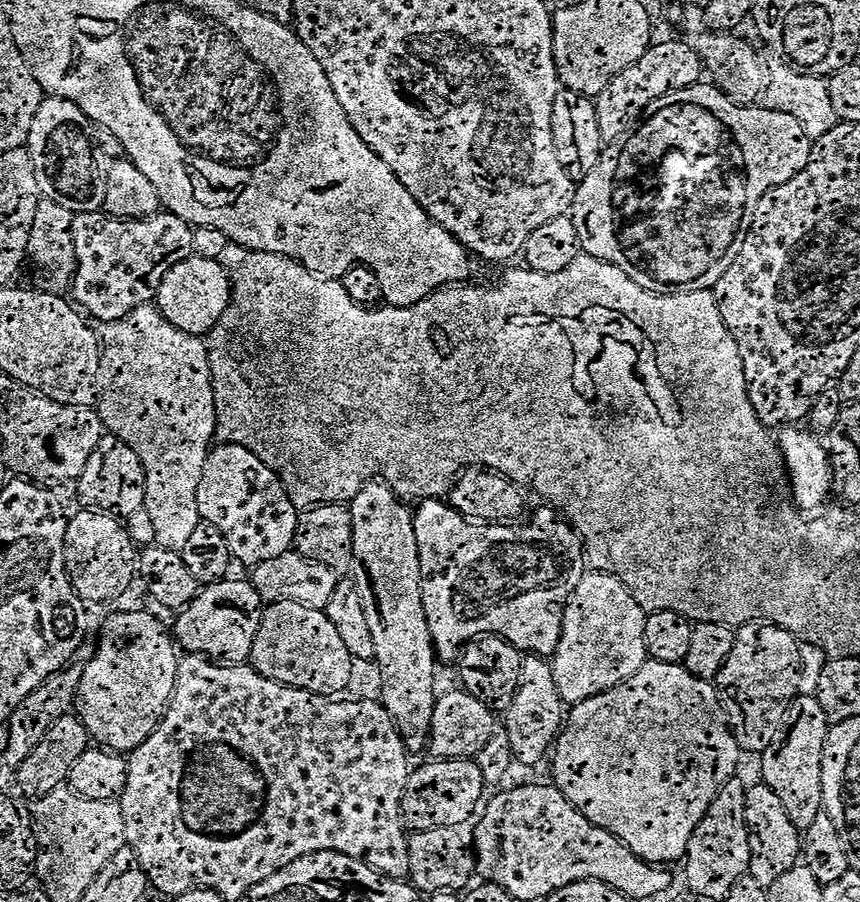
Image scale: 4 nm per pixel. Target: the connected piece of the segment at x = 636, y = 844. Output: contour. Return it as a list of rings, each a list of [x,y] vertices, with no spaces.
[[[653,663],[646,676],[648,684],[634,689],[608,716],[598,713],[577,734],[572,749],[556,764],[554,784],[587,820],[626,842],[638,858],[647,864],[672,866],[668,864],[687,857],[696,827],[721,788],[737,775],[742,744],[728,725],[715,683],[696,677],[681,664]]]

